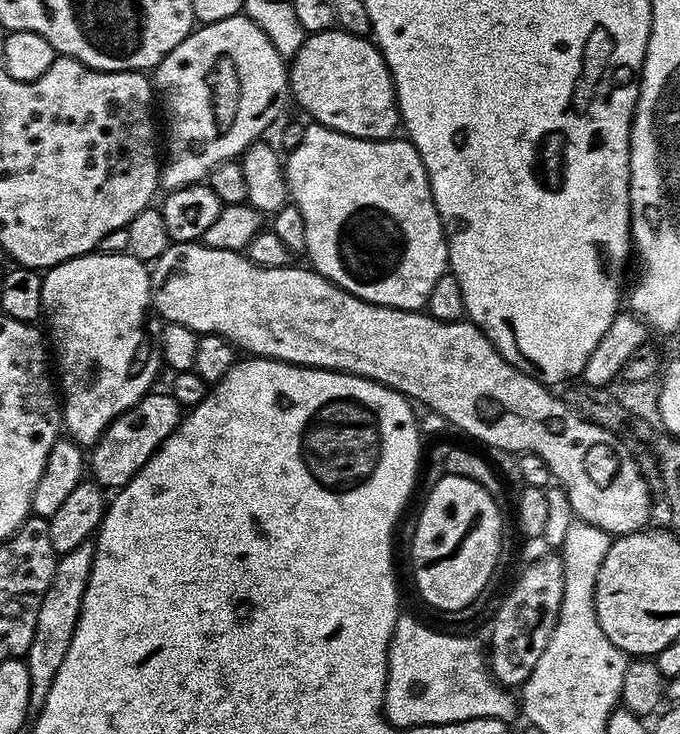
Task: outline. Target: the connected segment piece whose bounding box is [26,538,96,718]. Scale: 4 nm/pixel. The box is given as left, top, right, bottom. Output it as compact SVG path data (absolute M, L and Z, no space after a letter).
M91 539L81 540L81 544L74 545L65 556L63 553L57 559L54 578L42 598L42 606L38 606L38 626L34 626L34 642L30 642L30 650L26 657L30 674L28 714L32 718L39 716L43 710L46 698L50 694L50 686L54 686L54 678L58 678L58 670L62 670L62 662L66 662L66 650L70 650L70 642L74 642L74 630L78 626L96 553L95 543Z

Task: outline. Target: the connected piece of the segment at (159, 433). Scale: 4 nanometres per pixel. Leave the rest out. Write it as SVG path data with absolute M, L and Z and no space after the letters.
M153 390L137 402L130 410L126 410L118 418L114 418L114 422L110 422L110 426L106 431L101 432L100 437L96 439L96 443L90 448L90 476L100 488L104 490L119 490L125 488L138 474L138 470L142 470L142 466L146 466L146 462L154 453L160 449L162 442L166 442L166 438L180 424L182 419L182 407L167 391L159 392Z

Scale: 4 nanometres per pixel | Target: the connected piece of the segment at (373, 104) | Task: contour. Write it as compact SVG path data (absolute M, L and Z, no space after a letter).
M329 30L305 35L304 45L300 47L296 56L291 57L290 67L288 69L288 83L290 85L291 99L293 101L297 100L297 102L312 115L311 119L315 121L315 123L326 126L327 128L333 128L336 132L341 132L347 136L353 136L354 138L362 138L363 140L387 140L395 137L398 129L401 127L400 109L396 106L396 87L392 85L392 75L386 66L384 55L381 54L380 49L376 47L371 39L356 36L352 32L343 30Z

